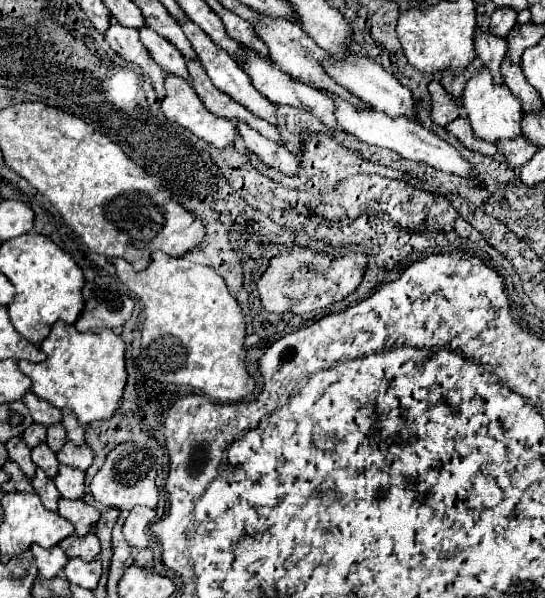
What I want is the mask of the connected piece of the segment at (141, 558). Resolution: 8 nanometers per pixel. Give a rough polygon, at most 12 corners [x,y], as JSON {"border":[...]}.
{"border":[[132,547],[132,559],[140,567],[152,567],[152,551]]}

